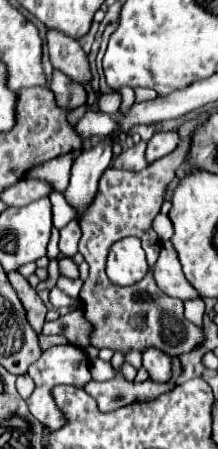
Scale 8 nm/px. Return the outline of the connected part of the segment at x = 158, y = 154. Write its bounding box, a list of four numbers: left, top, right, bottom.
[146,130,178,162]

